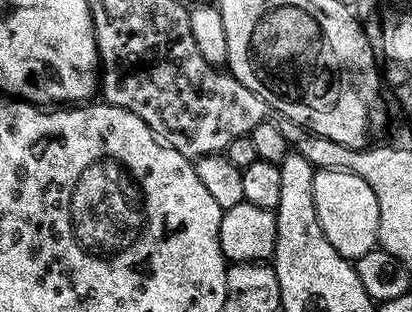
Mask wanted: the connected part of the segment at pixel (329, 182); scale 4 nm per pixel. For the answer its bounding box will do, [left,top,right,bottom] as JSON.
[313,168,379,262]

